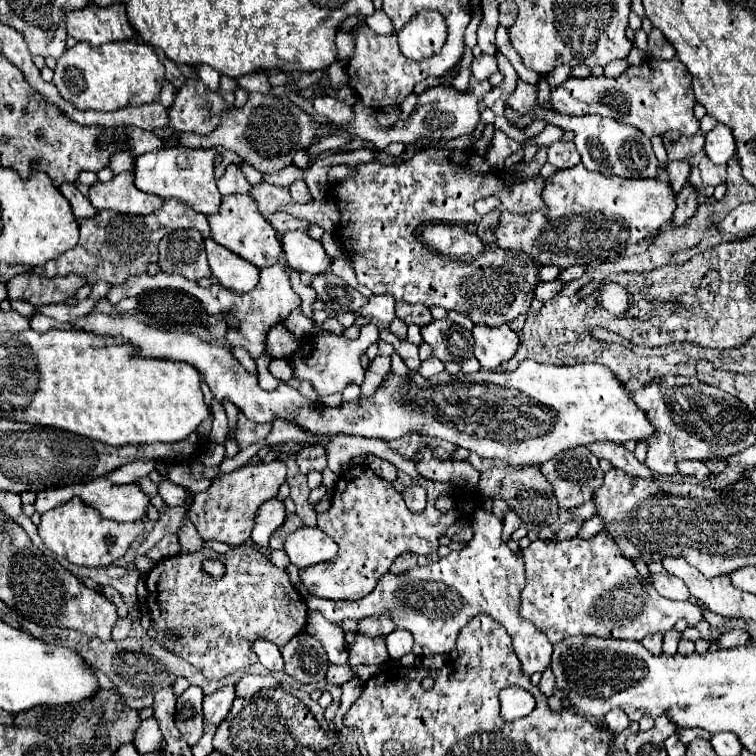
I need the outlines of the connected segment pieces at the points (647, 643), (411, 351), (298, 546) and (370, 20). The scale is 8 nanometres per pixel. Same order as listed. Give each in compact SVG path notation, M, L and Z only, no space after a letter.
M648 635L648 637L644 637L642 639L642 645L650 651L650 653L654 653L654 655L660 655L662 653L662 639L664 639L664 635Z
M382 331L380 333L380 337L384 339L384 341L390 341L392 345L394 345L394 349L396 349L396 353L404 359L404 363L410 367L410 369L418 369L420 367L420 357L418 357L418 345L414 345L414 343L410 343L410 341L402 341L402 339L398 339L398 337L394 337L390 331Z
M300 527L286 537L284 551L290 557L290 563L304 569L332 561L338 555L338 545L316 527Z
M372 13L370 17L366 17L366 25L374 33L392 33L392 23L386 13Z

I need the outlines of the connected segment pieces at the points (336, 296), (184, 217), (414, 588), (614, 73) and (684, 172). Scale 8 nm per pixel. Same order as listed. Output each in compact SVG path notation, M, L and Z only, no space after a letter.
M334 273L316 275L312 281L312 289L336 313L356 313L362 305L368 303L368 299L364 295L360 295L352 287L344 285L344 281L340 277L336 277Z
M166 199L164 205L146 217L134 215L118 215L114 211L98 211L90 219L78 219L80 225L80 241L74 249L64 253L60 259L50 265L32 269L38 275L56 277L56 275L80 275L86 277L86 285L94 285L98 281L106 281L110 285L118 285L132 275L146 273L150 263L156 263L158 241L176 229L198 229L202 237L210 235L210 225L206 215L194 211L180 199Z
M476 509L472 513L472 529L474 537L462 547L460 551L450 551L448 557L442 557L436 563L424 565L424 567L414 567L404 573L384 573L372 593L358 601L332 601L332 599L318 599L318 597L308 597L306 607L308 611L318 611L322 613L328 621L340 625L344 619L364 619L364 617L374 617L374 615L388 615L396 623L398 629L406 629L414 635L414 641L422 645L424 649L430 649L432 653L450 653L456 649L456 637L460 629L474 619L474 615L490 615L494 621L502 623L506 627L508 635L514 641L514 649L522 661L522 669L532 675L536 671L544 671L548 667L550 655L552 655L552 645L550 641L528 621L520 617L520 593L526 585L524 577L524 563L516 559L516 555L508 549L508 545L502 541L502 521L484 509Z
M626 59L613 61L604 67L604 75L607 77L617 77L629 67Z
M672 161L668 163L668 179L670 179L670 187L674 193L682 191L682 187L686 185L688 181L688 175L690 175L690 163L688 161Z

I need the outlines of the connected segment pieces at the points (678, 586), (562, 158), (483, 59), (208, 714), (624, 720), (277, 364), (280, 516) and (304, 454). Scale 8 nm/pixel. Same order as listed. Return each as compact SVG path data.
M667 572L660 575L652 575L652 585L656 587L656 591L668 599L688 599L688 589L682 583L682 580Z
M556 141L548 147L548 163L552 163L556 169L568 169L580 163L580 155L572 141Z
M480 55L480 57L476 57L474 61L472 61L472 67L470 67L470 71L472 71L472 77L476 79L476 81L484 81L484 79L488 79L494 71L496 71L498 67L496 67L496 57L492 57L492 55Z
M228 685L204 697L204 721L206 723L220 723L228 715L228 709L232 709L232 701L236 697L234 691L236 691L234 685Z
M612 709L606 715L606 725L608 725L610 731L614 731L618 735L618 733L622 733L630 725L630 719L628 719L628 715L622 709Z
M272 359L270 365L268 365L268 369L280 381L286 381L288 377L292 377L292 369L290 369L290 365L288 365L286 359Z
M276 497L266 501L254 519L254 529L252 529L252 541L258 545L268 545L268 537L284 523L286 513L284 513L284 503L278 501Z
M310 445L310 447L304 447L298 457L298 467L302 473L308 473L308 471L322 471L326 467L326 449L322 445Z

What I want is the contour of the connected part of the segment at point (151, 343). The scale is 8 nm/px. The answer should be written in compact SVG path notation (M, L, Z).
M102 313L86 315L74 325L96 335L122 337L134 343L142 357L186 361L204 375L214 399L232 401L248 419L266 423L278 415L282 419L294 419L296 425L314 435L344 433L392 441L406 433L422 433L446 439L458 447L464 447L464 443L482 443L486 445L486 457L506 459L514 469L542 465L560 451L594 441L626 443L656 435L646 411L632 401L624 383L606 365L598 363L556 367L526 359L516 371L478 371L472 375L450 375L442 371L432 379L424 379L420 373L408 379L388 373L374 397L360 397L352 405L342 403L338 409L324 407L322 413L316 413L312 407L322 407L318 401L304 399L286 383L280 383L274 391L260 389L256 375L248 373L228 349L194 335L158 331L132 317L108 317Z

